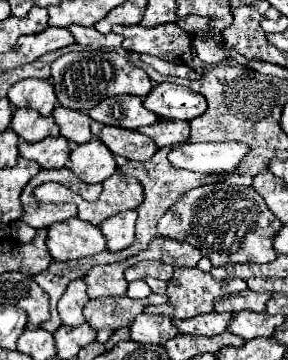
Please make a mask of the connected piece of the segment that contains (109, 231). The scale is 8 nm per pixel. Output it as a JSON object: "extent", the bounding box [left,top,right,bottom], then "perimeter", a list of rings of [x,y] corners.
{"extent":[98,211,136,251],"perimeter":[[[122,211],[118,215],[108,217],[98,225],[102,235],[106,237],[106,247],[110,251],[120,251],[126,249],[134,241],[134,223],[136,223],[136,213]]]}

